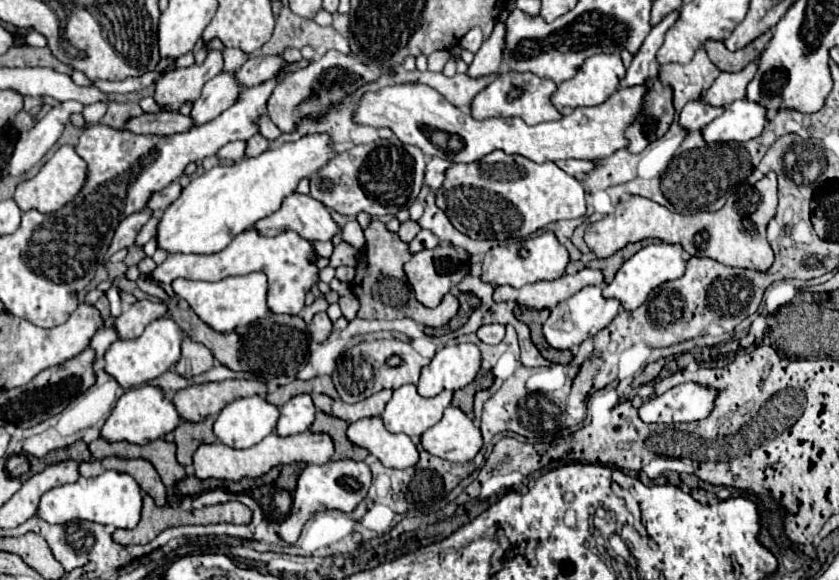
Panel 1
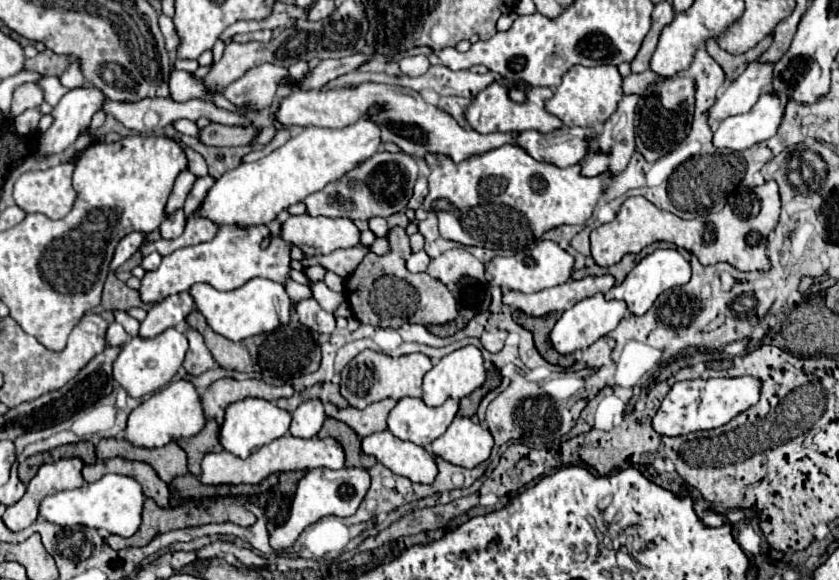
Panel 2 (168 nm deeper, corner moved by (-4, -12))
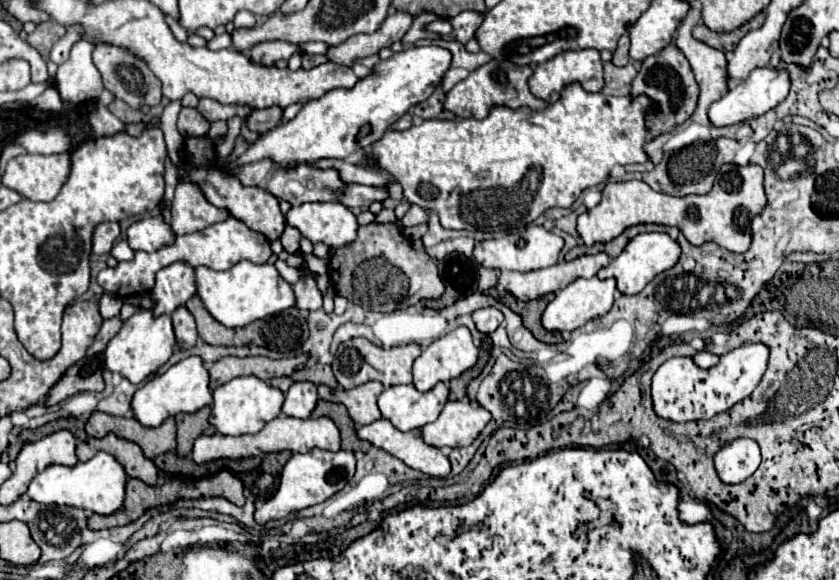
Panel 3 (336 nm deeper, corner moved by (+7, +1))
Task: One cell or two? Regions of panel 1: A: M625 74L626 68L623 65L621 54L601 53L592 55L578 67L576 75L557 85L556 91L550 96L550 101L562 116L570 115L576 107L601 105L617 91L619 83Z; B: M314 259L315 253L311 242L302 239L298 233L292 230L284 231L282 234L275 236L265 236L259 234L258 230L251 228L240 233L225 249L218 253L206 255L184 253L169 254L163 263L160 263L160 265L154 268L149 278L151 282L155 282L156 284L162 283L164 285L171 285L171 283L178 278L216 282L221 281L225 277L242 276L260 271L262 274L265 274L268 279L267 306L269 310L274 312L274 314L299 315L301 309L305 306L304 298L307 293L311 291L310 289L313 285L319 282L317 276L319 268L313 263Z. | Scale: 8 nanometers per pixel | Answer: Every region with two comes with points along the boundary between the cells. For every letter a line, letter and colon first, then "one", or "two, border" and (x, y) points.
A: one
B: one

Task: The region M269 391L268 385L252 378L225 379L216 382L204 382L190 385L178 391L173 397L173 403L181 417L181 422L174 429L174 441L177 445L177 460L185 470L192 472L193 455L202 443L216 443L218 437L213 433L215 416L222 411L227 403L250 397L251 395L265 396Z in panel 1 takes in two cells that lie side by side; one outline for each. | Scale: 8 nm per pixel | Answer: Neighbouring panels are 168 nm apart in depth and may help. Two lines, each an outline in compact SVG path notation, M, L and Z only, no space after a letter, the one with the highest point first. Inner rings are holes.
M252 378L225 379L190 385L178 391L173 403L181 420L198 423L208 416L218 416L227 403L250 397L265 396L268 385Z
M208 416L203 421L192 423L183 421L174 429L174 441L177 445L177 460L185 470L192 472L193 455L202 443L216 443L218 437L213 433L215 416Z

